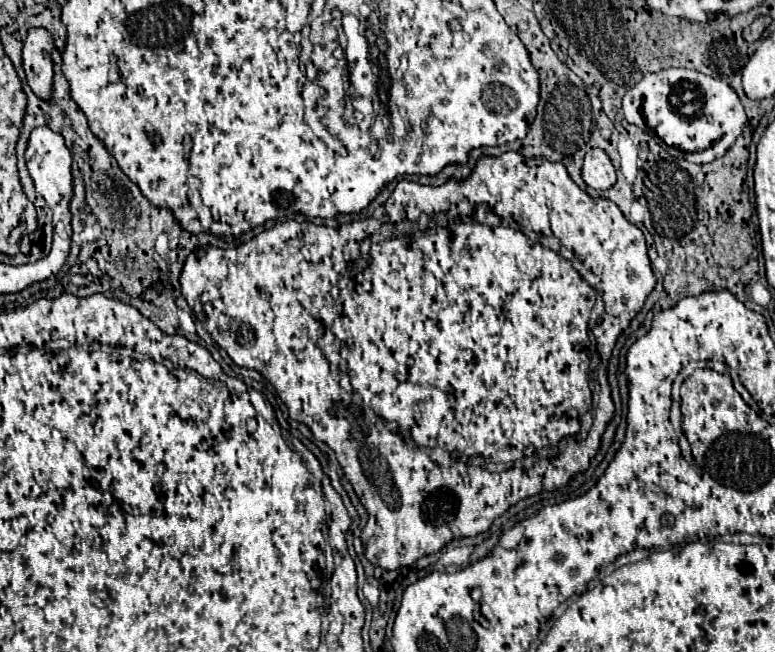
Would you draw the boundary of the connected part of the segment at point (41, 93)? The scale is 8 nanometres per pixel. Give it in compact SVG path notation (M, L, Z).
M30 29L28 39L24 43L24 71L30 89L44 101L52 99L52 47L54 41L48 29Z

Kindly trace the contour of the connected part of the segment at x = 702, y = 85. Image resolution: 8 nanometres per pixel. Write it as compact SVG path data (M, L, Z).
M664 69L644 75L644 79L634 85L624 97L624 111L630 117L630 99L640 99L640 111L646 125L670 147L684 153L708 149L714 141L728 137L736 141L748 121L744 107L736 91L714 77L708 77L694 69Z

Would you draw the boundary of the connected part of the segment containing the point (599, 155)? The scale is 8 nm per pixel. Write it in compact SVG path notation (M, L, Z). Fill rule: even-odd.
M590 149L584 157L582 177L592 189L610 189L616 183L616 173L610 157L602 149Z

